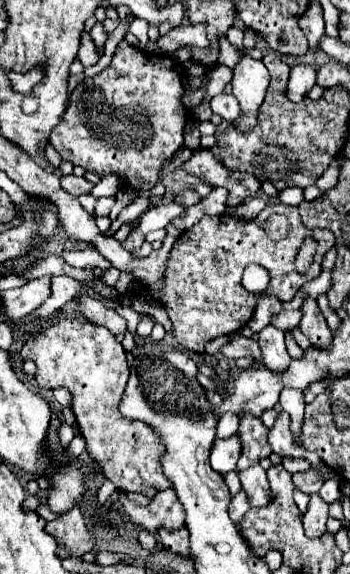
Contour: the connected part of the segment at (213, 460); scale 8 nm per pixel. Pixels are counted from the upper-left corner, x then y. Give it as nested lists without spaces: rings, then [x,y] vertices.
[[[232,436],[228,440],[214,440],[212,450],[210,450],[210,466],[214,472],[218,474],[228,474],[230,470],[236,470],[236,462],[240,456],[240,448],[238,448],[240,440],[238,436]]]

